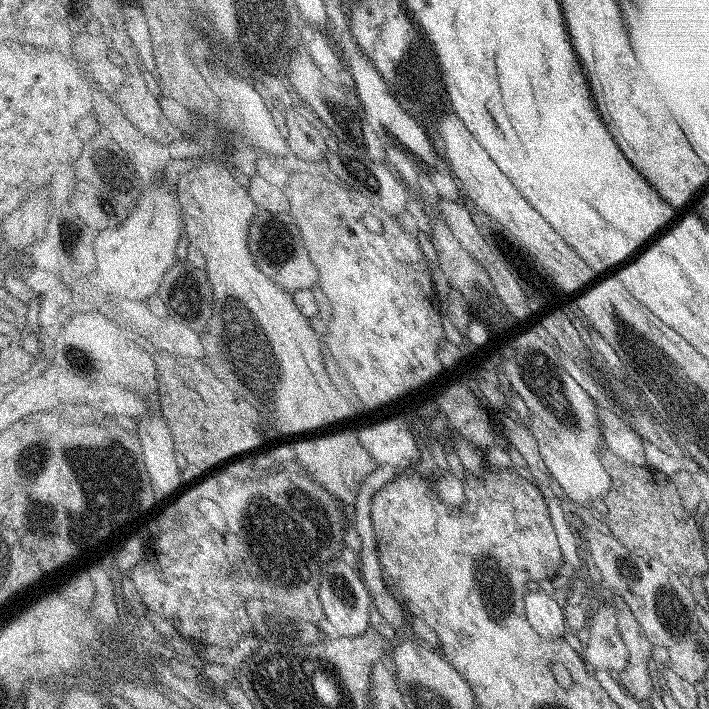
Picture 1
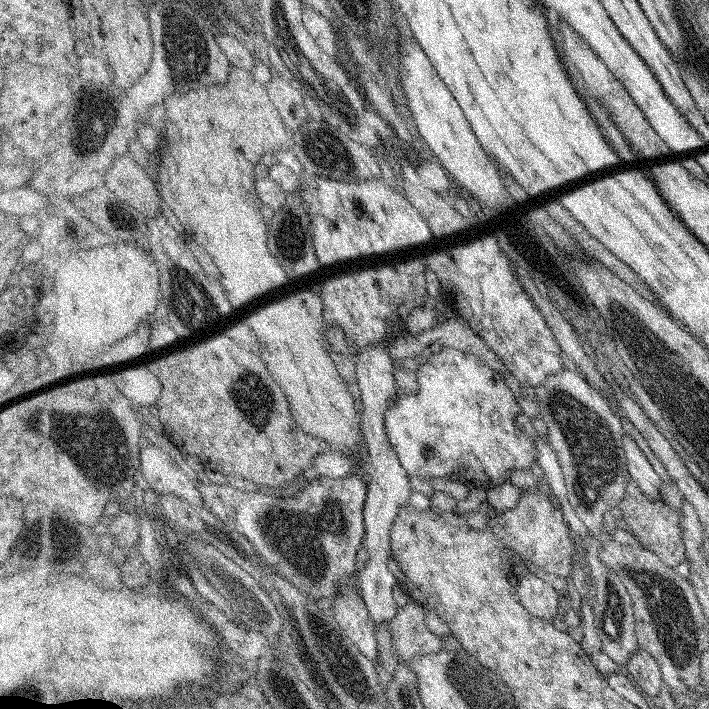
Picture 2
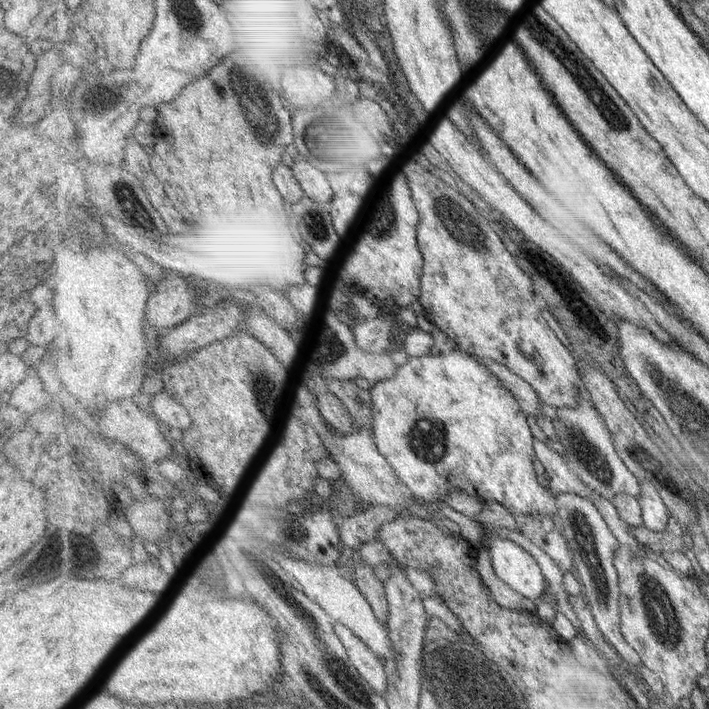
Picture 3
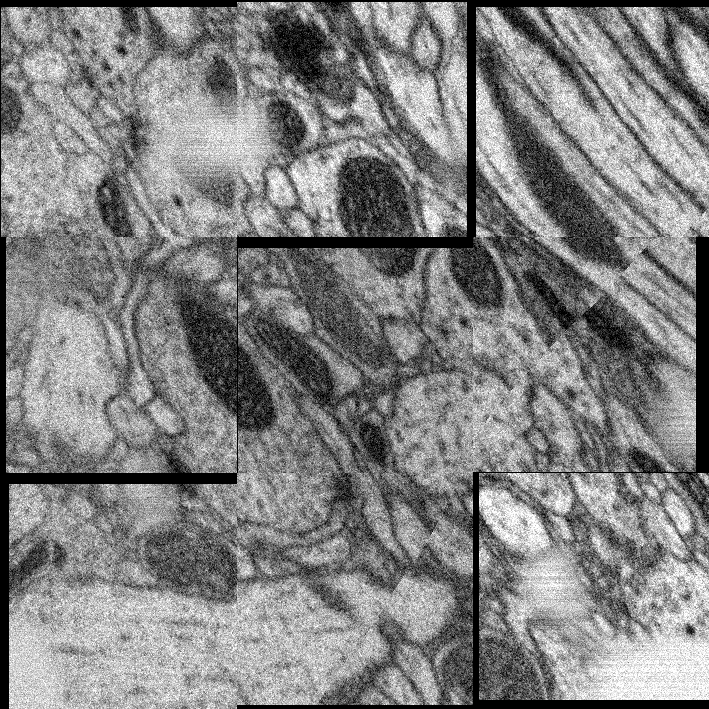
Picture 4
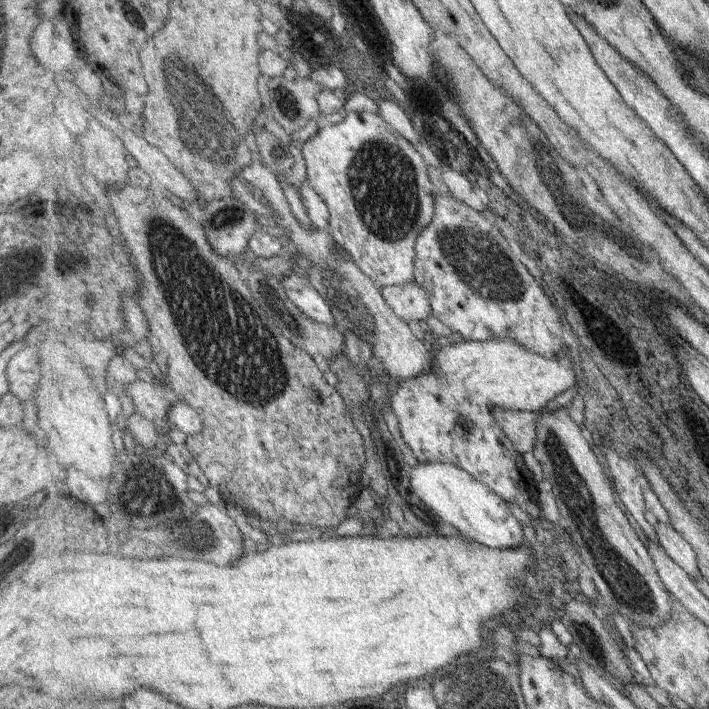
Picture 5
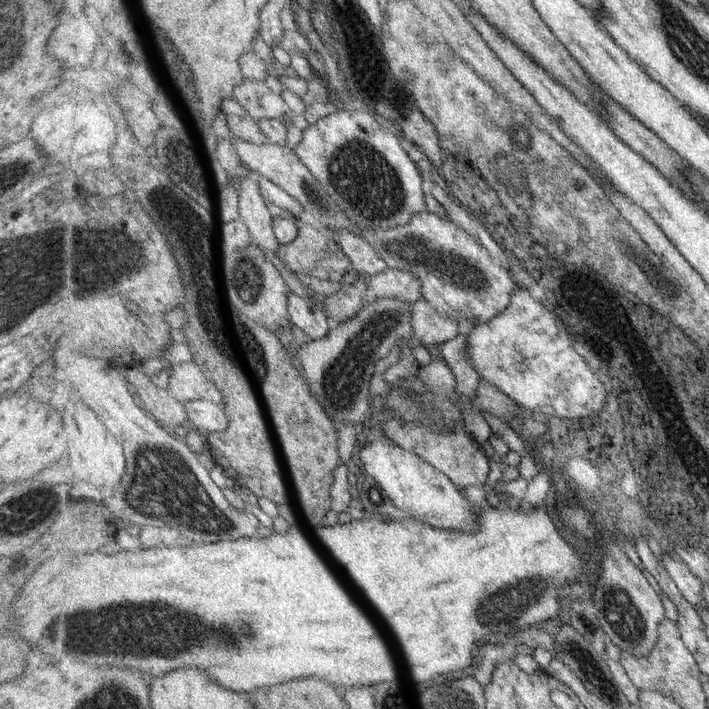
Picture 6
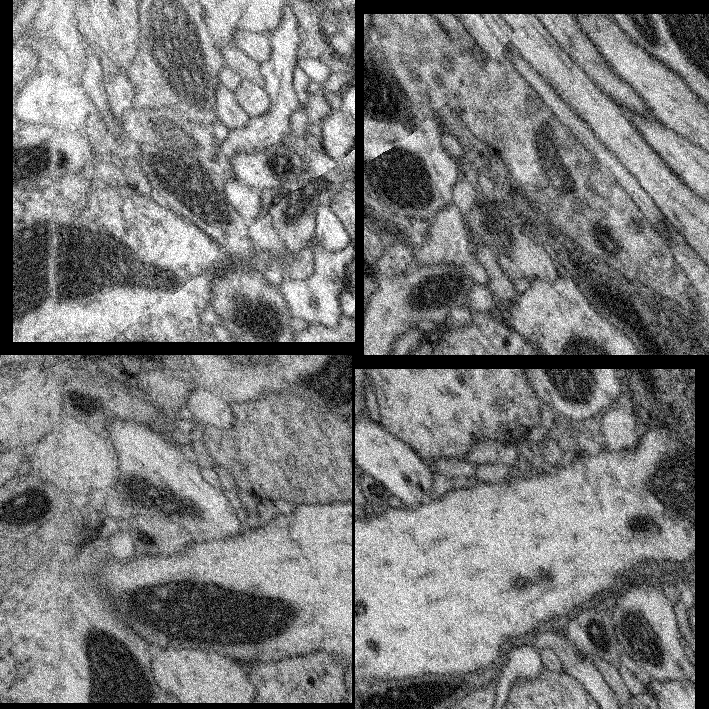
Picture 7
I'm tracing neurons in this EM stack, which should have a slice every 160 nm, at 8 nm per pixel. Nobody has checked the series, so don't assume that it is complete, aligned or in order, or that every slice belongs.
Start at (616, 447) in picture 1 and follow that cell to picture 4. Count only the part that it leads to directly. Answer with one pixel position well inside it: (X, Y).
(681, 512)

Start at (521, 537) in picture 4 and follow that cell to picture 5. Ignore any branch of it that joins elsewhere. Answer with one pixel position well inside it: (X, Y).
(473, 508)

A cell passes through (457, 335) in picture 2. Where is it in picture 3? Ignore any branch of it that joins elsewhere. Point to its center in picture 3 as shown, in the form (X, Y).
(529, 397)

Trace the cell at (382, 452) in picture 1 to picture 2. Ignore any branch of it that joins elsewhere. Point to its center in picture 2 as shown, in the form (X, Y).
(464, 426)

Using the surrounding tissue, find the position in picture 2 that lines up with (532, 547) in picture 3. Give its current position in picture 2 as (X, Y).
(537, 545)

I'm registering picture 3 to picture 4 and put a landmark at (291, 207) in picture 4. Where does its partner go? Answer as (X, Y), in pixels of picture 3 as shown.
(327, 210)

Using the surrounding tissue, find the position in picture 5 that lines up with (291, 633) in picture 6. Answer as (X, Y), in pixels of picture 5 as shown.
(268, 642)

